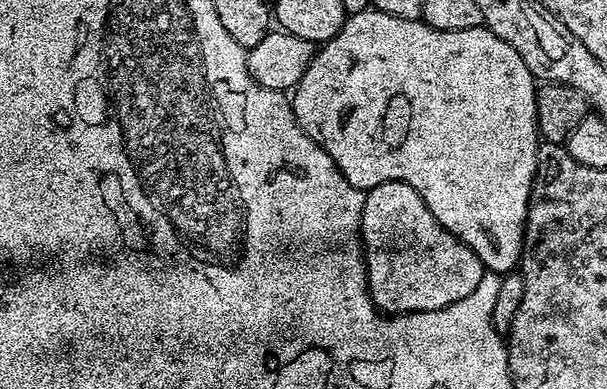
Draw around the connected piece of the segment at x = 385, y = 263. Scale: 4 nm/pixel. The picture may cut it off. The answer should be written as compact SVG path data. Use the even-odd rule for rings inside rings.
M386 181L367 191L362 205L360 238L364 248L364 264L368 270L368 292L376 310L386 315L446 309L446 305L454 305L454 301L470 297L486 273L484 263L476 256L474 249L447 231L438 217L430 213L420 194L402 181Z

